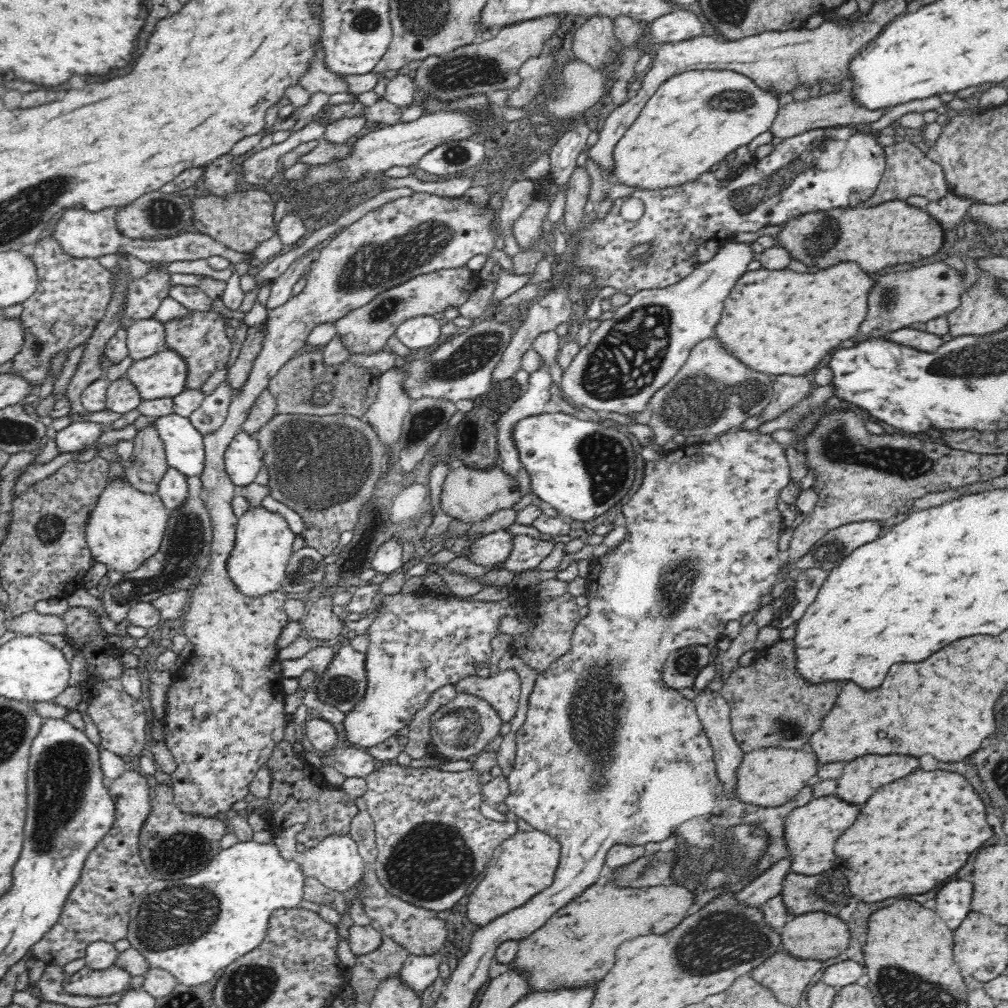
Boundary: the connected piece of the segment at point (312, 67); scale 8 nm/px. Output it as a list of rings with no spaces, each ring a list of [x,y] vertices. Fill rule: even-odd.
[[[320,60],[310,61],[309,69],[299,78],[299,85],[311,94],[316,92],[326,92],[326,94],[348,93],[348,85],[342,76],[330,71],[326,64]]]

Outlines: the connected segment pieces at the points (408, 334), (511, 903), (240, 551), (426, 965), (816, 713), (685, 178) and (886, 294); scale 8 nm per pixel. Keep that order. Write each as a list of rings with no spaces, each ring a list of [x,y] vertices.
[[[417,316],[406,319],[395,330],[395,336],[408,348],[412,349],[413,354],[425,352],[426,349],[434,347],[443,338],[440,327],[443,321],[436,320],[434,316]]]
[[[534,828],[503,840],[494,849],[491,864],[468,898],[468,918],[474,924],[484,926],[546,890],[553,883],[560,854],[558,839]]]
[[[261,505],[249,507],[238,518],[236,544],[226,560],[228,575],[240,592],[248,598],[258,598],[281,589],[295,538],[296,534],[290,530],[284,516],[274,514]]]
[[[440,952],[424,957],[410,953],[399,975],[403,983],[410,985],[410,989],[414,989],[420,997],[423,990],[439,977],[439,967],[444,960],[444,954]]]
[[[794,639],[776,642],[754,664],[736,668],[719,690],[730,707],[731,730],[744,754],[766,747],[810,750],[811,735],[822,728],[822,719],[838,698],[838,682],[812,684],[798,673],[794,650]]]
[[[730,70],[688,71],[670,77],[616,143],[610,181],[638,191],[694,182],[727,154],[765,133],[776,120],[779,97],[777,92],[762,90],[747,76]]]
[[[941,260],[936,264],[924,265],[922,268],[886,274],[870,292],[868,298],[868,316],[860,326],[860,332],[864,336],[882,336],[888,333],[908,328],[914,322],[925,322],[945,316],[952,312],[961,303],[961,294],[966,292],[971,278],[966,273],[956,271],[946,265],[947,260]]]

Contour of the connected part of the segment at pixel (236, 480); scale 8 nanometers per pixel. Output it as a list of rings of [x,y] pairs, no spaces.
[[[239,430],[230,441],[224,454],[226,473],[237,487],[248,486],[255,482],[262,466],[258,439],[254,434]]]

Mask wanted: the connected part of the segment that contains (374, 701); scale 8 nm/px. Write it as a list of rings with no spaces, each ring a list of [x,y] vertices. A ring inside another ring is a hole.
[[[435,592],[394,594],[375,601],[377,611],[374,622],[368,627],[368,650],[365,652],[367,687],[362,700],[345,714],[344,728],[350,744],[364,748],[376,746],[395,736],[400,728],[412,722],[414,714],[426,706],[432,692],[446,684],[458,684],[466,676],[476,675],[478,662],[486,662],[492,654],[492,638],[500,634],[500,620],[506,616],[518,616],[526,610],[515,599],[495,601],[464,601],[453,595],[442,600],[435,599]]]

